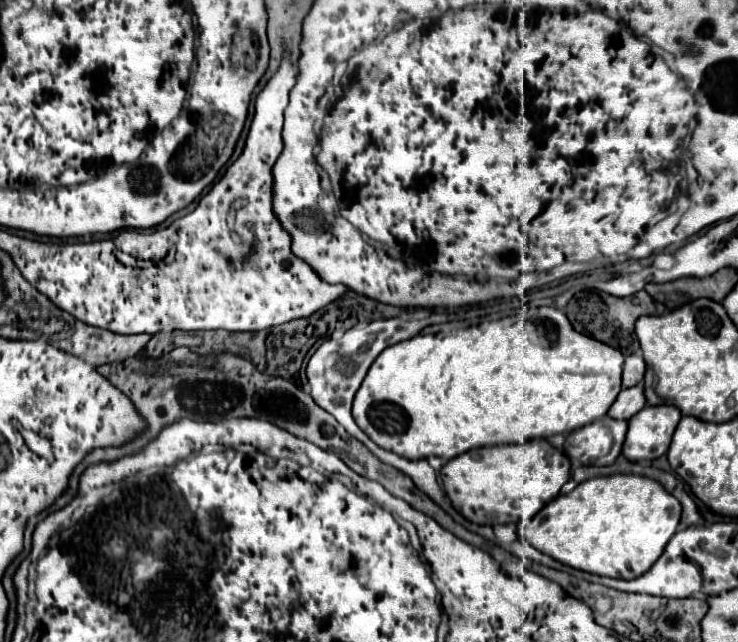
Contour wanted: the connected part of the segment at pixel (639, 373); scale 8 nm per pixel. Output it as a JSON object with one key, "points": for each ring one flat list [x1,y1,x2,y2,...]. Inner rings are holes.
{"points":[[631,353,625,357,623,363,623,387,633,387,643,381,645,375,645,361,639,353]]}

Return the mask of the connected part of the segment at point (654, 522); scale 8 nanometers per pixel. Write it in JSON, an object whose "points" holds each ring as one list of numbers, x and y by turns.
{"points":[[607,475,579,483,569,495,559,495,547,503,547,507,543,507,543,511,539,511,531,521,521,521,519,537,541,553,551,555,573,569,619,579,635,579,649,571,649,567,661,557,665,545,677,531,679,521,681,503,659,481,643,475]]}

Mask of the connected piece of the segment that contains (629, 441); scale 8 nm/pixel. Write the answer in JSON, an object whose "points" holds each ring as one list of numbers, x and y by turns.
{"points":[[647,405,629,419,623,455,631,461,651,461,667,453,681,411,673,405]]}

